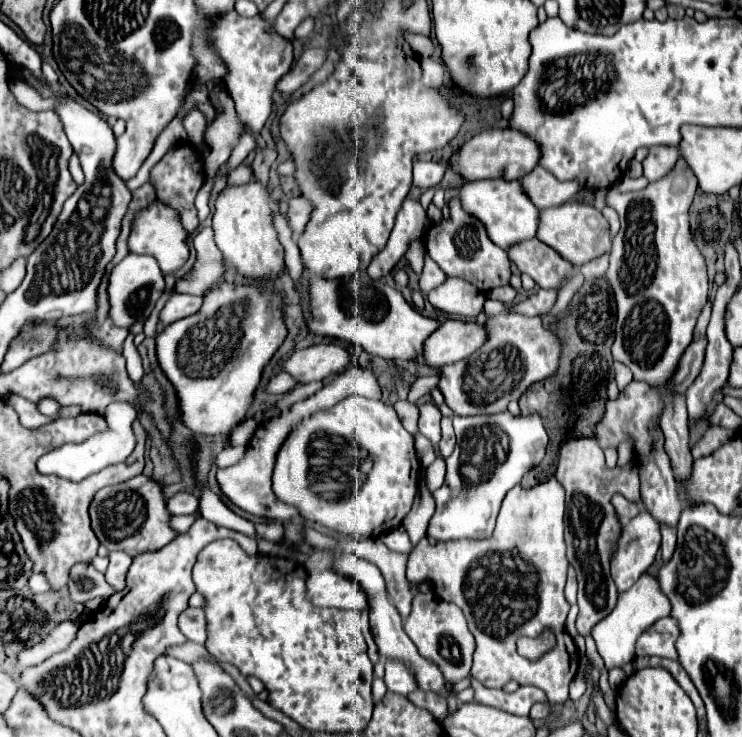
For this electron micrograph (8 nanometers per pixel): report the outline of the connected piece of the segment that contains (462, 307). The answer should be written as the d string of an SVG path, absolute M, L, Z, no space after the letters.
M448 278L442 286L432 290L428 294L428 302L446 312L446 314L458 314L472 318L482 312L486 294L482 294L478 288L472 288L472 284L466 284L466 280Z

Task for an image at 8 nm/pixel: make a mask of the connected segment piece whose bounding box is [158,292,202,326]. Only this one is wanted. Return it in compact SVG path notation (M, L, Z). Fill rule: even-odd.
M174 294L166 304L164 308L160 310L158 314L158 320L168 326L180 318L186 318L186 316L192 316L198 308L202 306L202 298L200 296L190 296L190 294Z

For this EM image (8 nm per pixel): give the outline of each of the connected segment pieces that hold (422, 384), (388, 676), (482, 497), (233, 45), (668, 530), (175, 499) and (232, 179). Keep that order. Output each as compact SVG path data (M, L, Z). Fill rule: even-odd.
M440 373L435 376L418 378L411 386L407 401L416 403L423 395L428 394L430 390L437 387L440 379Z
M392 660L386 662L384 682L390 692L402 694L402 696L416 690L416 680L412 680L412 672L408 672L408 668L404 668L404 664L396 664Z
M510 412L492 416L454 416L456 448L446 458L446 480L434 492L436 512L428 526L428 536L436 540L484 538L488 520L498 516L500 504L522 476L544 460L548 434L538 414L512 416Z
M234 10L212 22L210 38L220 58L228 66L228 76L224 78L224 84L236 104L238 118L246 124L250 132L260 134L270 116L272 92L276 90L276 82L290 70L294 60L290 40L276 34L270 22L262 18L262 14L256 14L254 18L244 18Z
M660 524L660 532L662 532L662 560L672 558L674 546L676 546L676 526L668 526L668 524Z
M178 492L168 500L168 510L172 514L192 514L198 508L198 498L186 492Z
M243 163L234 169L228 176L228 185L241 185L248 183L253 177L251 168Z

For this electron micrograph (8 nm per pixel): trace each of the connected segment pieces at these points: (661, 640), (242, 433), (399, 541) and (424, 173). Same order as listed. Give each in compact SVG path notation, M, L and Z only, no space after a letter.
M670 616L656 620L636 640L636 656L660 656L676 660L676 646L674 646L676 636L678 636L676 620L672 620Z
M252 418L240 422L240 424L234 428L232 436L230 436L230 444L232 444L232 446L246 446L248 440L252 438L252 432L256 430L256 426L258 426L258 424L256 424Z
M398 526L394 528L392 532L386 532L384 536L380 536L380 540L392 550L392 552L398 552L398 554L408 554L412 550L412 544L410 544L410 538L404 530L404 526Z
M414 162L414 186L420 190L434 188L444 178L446 164L444 162Z

